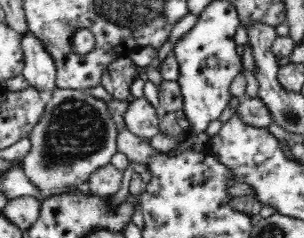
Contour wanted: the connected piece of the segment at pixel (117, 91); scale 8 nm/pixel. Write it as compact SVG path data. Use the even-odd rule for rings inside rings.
M119 58L105 68L101 86L115 101L131 99L131 83L139 76L137 64L131 58Z

